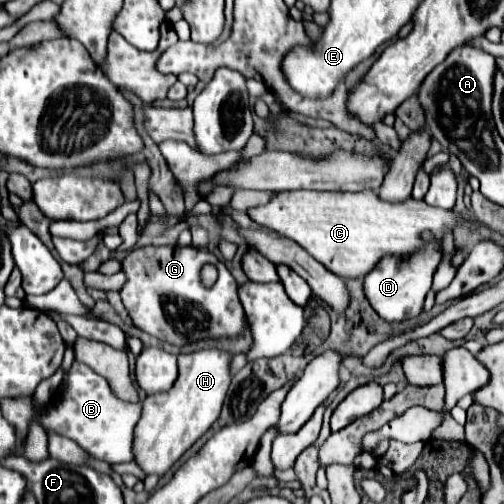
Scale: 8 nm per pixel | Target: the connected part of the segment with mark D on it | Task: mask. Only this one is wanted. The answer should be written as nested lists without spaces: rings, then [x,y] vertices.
[[[429,250],[429,254],[417,254],[417,258],[405,258],[405,262],[401,262],[401,258],[385,258],[385,262],[377,264],[363,278],[363,290],[373,310],[383,320],[389,322],[401,322],[419,316],[423,312],[423,300],[431,288],[431,280],[439,266],[439,260],[441,260],[441,250]]]

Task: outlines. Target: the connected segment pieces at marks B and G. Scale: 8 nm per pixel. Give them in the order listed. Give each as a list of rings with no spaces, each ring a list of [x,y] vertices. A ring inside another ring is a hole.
[[[75,360],[69,370],[67,390],[61,394],[61,400],[53,406],[47,404],[47,408],[41,410],[37,420],[43,424],[45,430],[55,430],[57,434],[63,434],[75,440],[93,458],[103,460],[107,464],[121,464],[121,462],[135,460],[133,430],[139,416],[141,416],[141,404],[121,402],[109,390],[109,384],[105,378],[101,378],[89,366]]]
[[[143,246],[131,250],[121,260],[127,282],[121,290],[123,304],[133,324],[159,340],[185,346],[201,338],[235,336],[245,326],[243,306],[237,296],[237,282],[227,266],[209,250],[193,246]],[[205,264],[213,264],[219,278],[213,286],[205,286],[201,270]]]

